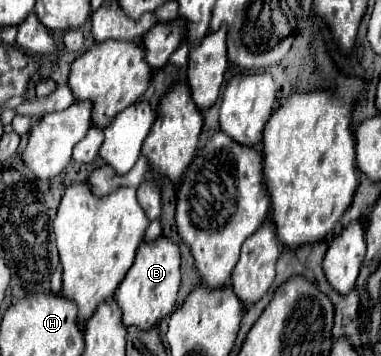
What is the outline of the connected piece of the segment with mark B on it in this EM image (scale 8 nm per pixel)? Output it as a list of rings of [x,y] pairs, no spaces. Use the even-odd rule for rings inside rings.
[[[160,235],[154,241],[142,241],[134,265],[122,279],[118,291],[114,293],[120,309],[122,309],[122,321],[124,325],[136,325],[138,329],[150,329],[156,327],[162,317],[172,313],[176,295],[180,287],[180,249],[178,245],[166,237]]]

